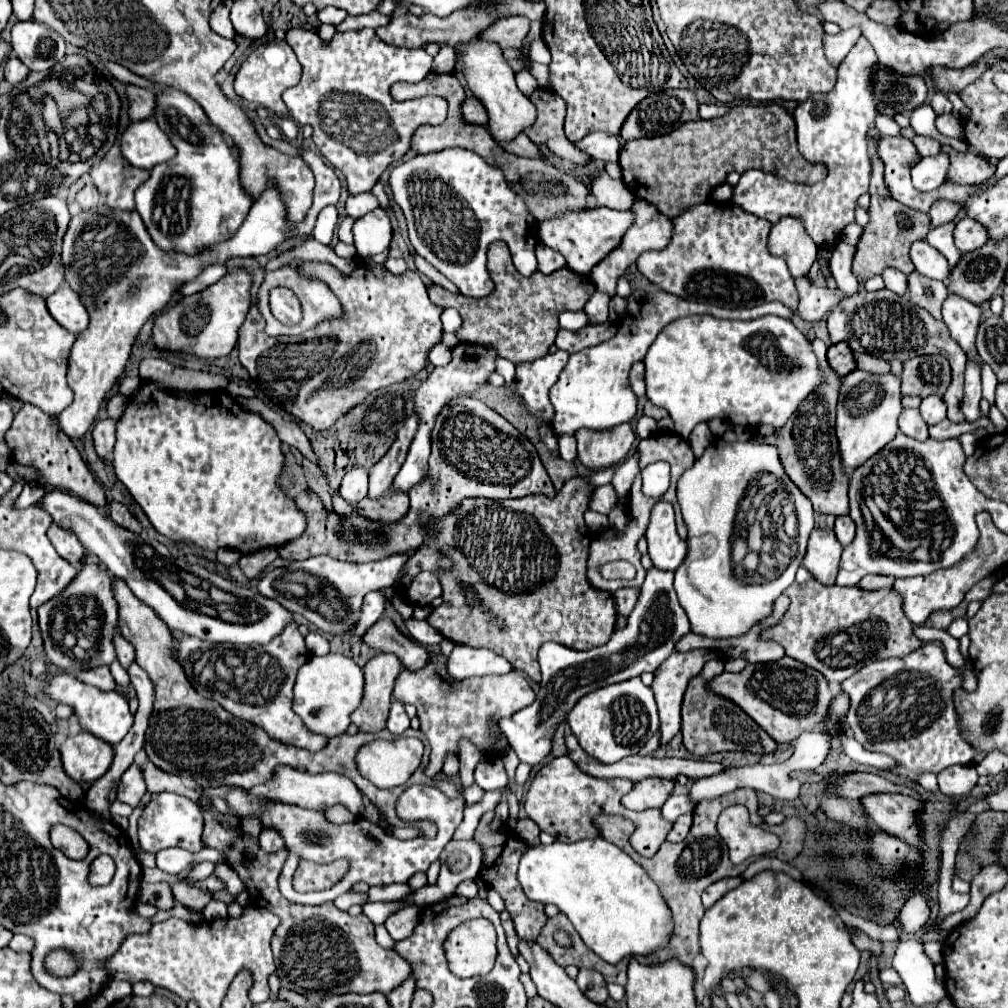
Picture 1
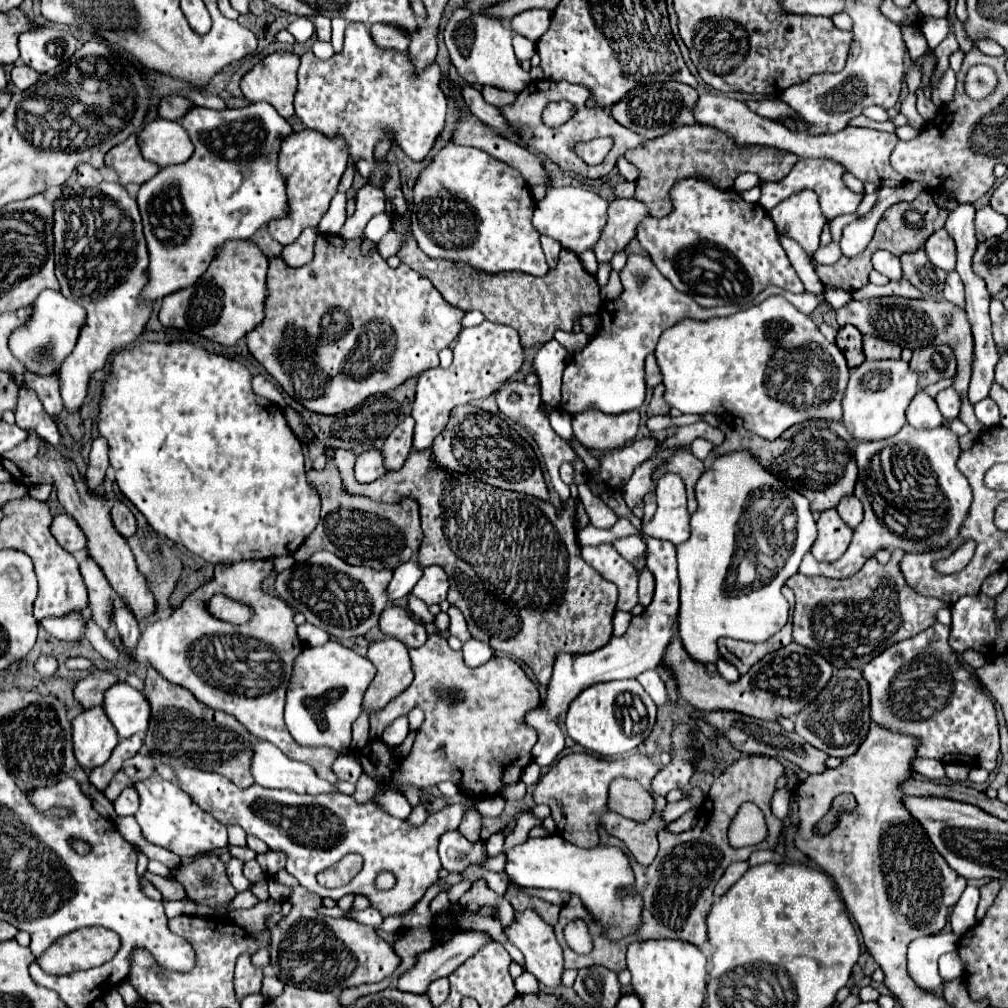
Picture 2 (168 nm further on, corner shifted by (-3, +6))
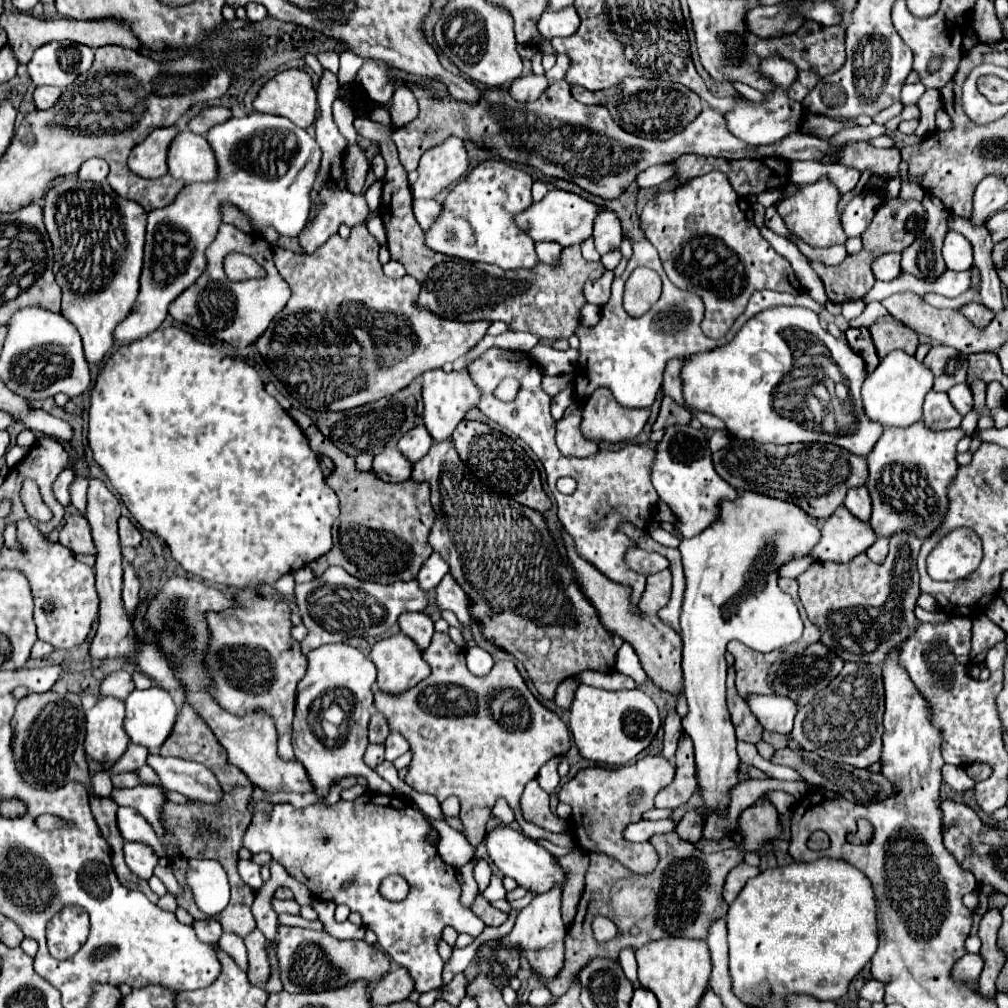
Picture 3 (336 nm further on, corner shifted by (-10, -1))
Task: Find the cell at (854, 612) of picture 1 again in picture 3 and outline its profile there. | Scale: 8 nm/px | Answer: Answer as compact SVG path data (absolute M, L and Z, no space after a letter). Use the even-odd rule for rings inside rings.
M896 531L890 537L890 553L882 565L872 563L864 553L856 555L850 563L830 563L830 561L814 561L808 571L796 577L800 585L800 601L812 623L820 627L820 641L826 647L832 647L844 661L862 659L864 663L880 663L896 643L908 639L908 635L916 629L916 597L920 595L918 587L918 569L916 555L920 551L922 541L912 531Z

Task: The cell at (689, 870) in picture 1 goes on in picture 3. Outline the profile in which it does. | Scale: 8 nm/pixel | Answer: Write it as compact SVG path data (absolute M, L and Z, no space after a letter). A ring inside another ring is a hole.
M762 797L756 805L742 811L740 831L744 837L740 847L712 855L700 855L700 851L696 851L692 843L682 841L675 831L652 835L648 841L656 847L658 865L648 875L634 875L622 863L604 853L590 853L586 887L578 905L578 913L564 937L564 967L552 981L538 975L540 983L552 993L552 1001L548 1005L552 1005L560 995L564 995L564 991L568 991L572 979L580 973L580 967L584 967L584 963L594 957L618 959L618 953L624 947L638 949L648 941L664 937L706 939L710 923L718 917L724 917L728 911L728 905L722 901L722 887L728 871L742 863L744 851L756 851L780 833L778 813L774 805ZM596 915L608 917L618 927L618 935L610 943L598 943L594 939L592 919Z

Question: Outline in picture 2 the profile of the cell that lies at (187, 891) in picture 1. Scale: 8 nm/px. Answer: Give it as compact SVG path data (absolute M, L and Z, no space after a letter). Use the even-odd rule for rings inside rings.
M145 872L143 876L157 886L157 890L163 894L165 900L183 900L183 898L187 898L187 892L185 892L185 888L183 888L181 882L171 880L171 878L167 878L167 876L151 874L151 872Z

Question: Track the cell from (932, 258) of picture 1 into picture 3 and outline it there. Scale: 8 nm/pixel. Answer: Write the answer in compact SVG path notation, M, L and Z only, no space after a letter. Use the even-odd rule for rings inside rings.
M948 231L944 239L942 255L944 255L946 267L952 271L966 271L972 267L972 245L964 235L956 231Z

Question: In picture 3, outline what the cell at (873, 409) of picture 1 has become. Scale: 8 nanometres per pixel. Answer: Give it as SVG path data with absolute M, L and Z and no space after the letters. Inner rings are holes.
M896 349L880 361L874 373L866 377L862 385L864 411L872 421L882 423L884 427L890 427L890 425L908 427L908 423L916 423L922 419L922 403L926 393L932 389L932 381L934 381L934 375L924 363Z

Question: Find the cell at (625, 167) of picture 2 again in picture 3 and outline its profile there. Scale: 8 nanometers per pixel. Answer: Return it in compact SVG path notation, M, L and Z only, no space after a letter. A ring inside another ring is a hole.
M674 163L672 165L656 165L656 167L648 167L646 171L642 171L642 175L636 179L636 183L644 189L658 189L662 187L664 183L672 181L676 175L676 169L674 169Z

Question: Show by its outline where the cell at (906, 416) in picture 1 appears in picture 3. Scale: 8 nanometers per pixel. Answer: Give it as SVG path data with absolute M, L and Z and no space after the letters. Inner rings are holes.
M930 391L924 399L924 423L928 429L954 429L960 427L962 415L954 409L946 393Z

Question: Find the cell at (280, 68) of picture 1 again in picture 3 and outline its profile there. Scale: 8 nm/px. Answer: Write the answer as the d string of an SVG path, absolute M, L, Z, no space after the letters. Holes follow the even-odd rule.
M288 69L270 79L254 99L254 109L290 119L302 129L308 129L318 115L316 89L312 79L302 69Z

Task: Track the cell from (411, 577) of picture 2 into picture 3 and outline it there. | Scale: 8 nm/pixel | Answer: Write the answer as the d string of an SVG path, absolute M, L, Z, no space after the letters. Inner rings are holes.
M432 553L430 559L424 563L424 567L420 569L418 583L420 583L420 587L422 587L424 591L430 591L430 589L434 589L434 587L442 581L442 577L444 577L448 571L450 571L448 563L446 563L438 553Z

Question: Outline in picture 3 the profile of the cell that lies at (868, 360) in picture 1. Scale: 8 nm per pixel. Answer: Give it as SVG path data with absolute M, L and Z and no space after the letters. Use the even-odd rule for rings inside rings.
M884 315L880 317L872 327L870 327L874 345L878 349L878 355L882 359L882 355L888 355L894 349L902 349L908 355L914 355L916 347L918 347L918 333L912 331L910 327L906 327L904 323L900 323L896 317L892 315Z

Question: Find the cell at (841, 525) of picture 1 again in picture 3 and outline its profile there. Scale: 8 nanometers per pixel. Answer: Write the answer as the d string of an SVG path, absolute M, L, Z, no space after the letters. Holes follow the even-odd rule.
M866 485L852 487L848 491L848 495L846 495L846 507L848 507L848 511L852 511L852 515L856 515L862 521L870 519L872 501L870 501L870 493L868 493Z

